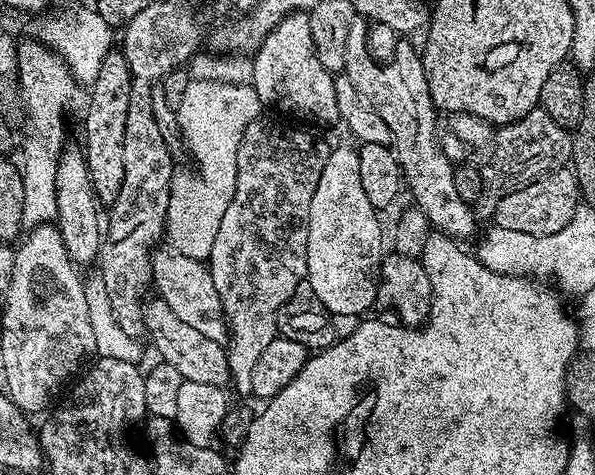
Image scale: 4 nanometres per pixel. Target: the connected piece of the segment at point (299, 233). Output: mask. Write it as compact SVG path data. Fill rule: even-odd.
M260 116L252 124L248 124L240 136L236 192L232 196L232 204L228 204L228 208L224 211L224 217L220 220L220 229L216 231L216 241L212 244L212 252L208 259L212 284L216 284L216 292L222 305L222 315L226 318L228 331L226 356L233 385L236 384L242 386L242 388L249 387L252 380L252 368L256 368L256 360L260 360L260 352L264 352L264 348L268 348L268 344L272 344L272 340L279 337L278 313L284 304L284 300L288 300L288 296L292 296L292 292L296 292L296 288L301 282L307 281L309 209L312 196L315 195L316 186L319 183L320 174L324 171L324 164L328 160L330 152L331 147L329 145L325 146L316 135L309 134L306 130L297 130L294 126L285 126L282 122L269 122L266 116Z

